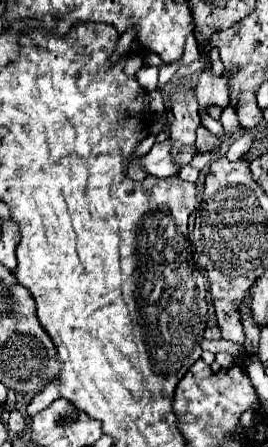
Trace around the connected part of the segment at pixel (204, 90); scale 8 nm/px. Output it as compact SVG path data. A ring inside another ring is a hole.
M207 63L203 71L197 73L197 99L199 99L199 115L207 115L207 107L209 105L229 105L229 86L228 81L231 73L227 73L222 77L214 77L211 73L211 65Z

